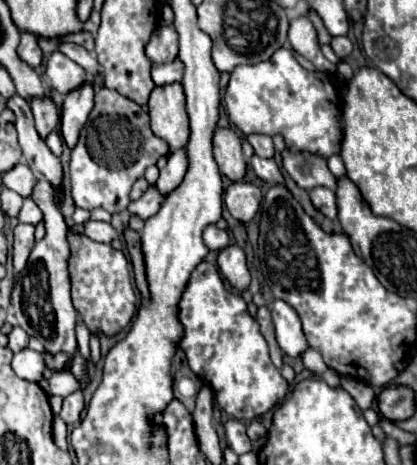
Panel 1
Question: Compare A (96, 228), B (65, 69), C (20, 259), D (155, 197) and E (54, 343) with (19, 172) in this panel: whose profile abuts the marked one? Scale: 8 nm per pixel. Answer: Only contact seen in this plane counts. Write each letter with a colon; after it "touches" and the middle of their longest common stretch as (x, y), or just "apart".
A: apart
B: apart
C: apart
D: apart
E: touches (34, 186)

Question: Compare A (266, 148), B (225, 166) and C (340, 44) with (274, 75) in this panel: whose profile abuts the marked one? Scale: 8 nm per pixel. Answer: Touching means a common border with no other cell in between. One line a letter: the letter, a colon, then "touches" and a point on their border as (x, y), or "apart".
A: touches (260, 133)
B: touches (236, 130)
C: apart

